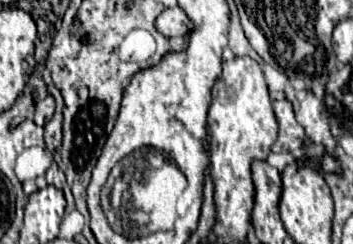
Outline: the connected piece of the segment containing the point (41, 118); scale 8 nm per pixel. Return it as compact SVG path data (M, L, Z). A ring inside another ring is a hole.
M47 96L45 100L37 102L37 106L35 106L35 124L43 126L45 122L51 120L53 112L55 112L55 100L53 100L53 96Z

